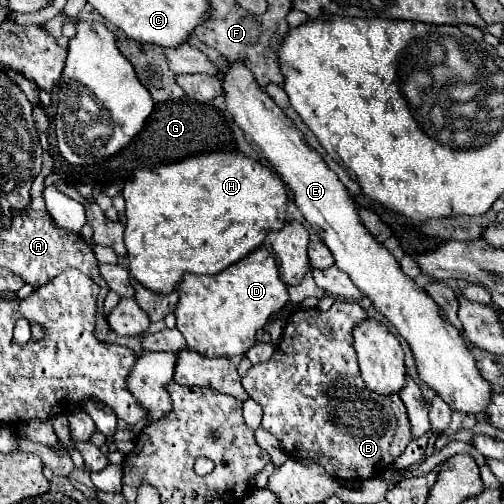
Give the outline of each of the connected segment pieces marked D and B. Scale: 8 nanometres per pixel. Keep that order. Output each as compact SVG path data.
M256 248L246 258L228 266L220 274L198 276L184 274L176 284L180 302L174 310L176 328L186 338L190 350L204 356L244 356L256 340L256 332L264 328L270 316L274 316L286 302L286 284L278 278L274 256L264 248Z
M336 300L326 312L318 308L300 308L284 326L272 358L264 364L252 366L242 378L246 394L262 406L262 428L278 438L280 448L290 458L320 464L332 478L346 484L378 476L380 470L392 466L408 442L412 442L410 420L400 396L372 392L360 378L352 336L348 336L348 332L352 332L352 328L364 318L366 312L352 300Z

